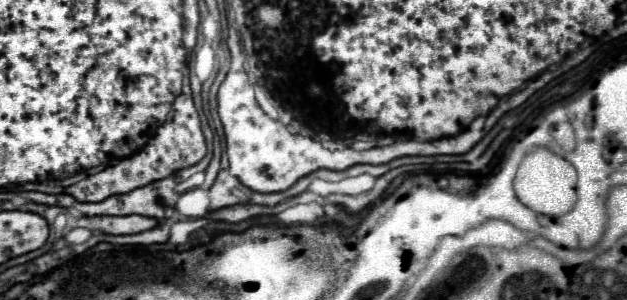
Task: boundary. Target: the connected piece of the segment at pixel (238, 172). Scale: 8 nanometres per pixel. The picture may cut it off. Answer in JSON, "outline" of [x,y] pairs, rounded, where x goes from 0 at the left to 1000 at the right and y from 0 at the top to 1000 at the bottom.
{"outline":[[[365,97],[365,177],[368,177],[368,223],[359,257],[359,270],[349,290],[346,310],[346,377],[359,437],[359,477],[362,477],[362,523],[365,523],[365,570],[391,623],[410,643],[442,643],[461,630],[467,610],[474,610],[480,590],[506,570],[506,563],[525,563],[525,570],[550,570],[560,550],[582,543],[582,523],[563,497],[547,503],[522,503],[512,490],[512,477],[483,457],[467,450],[455,417],[445,403],[429,397],[416,357],[407,337],[404,290],[394,277],[394,250],[388,237],[391,183],[384,170],[384,130],[375,117],[375,97]]]}

